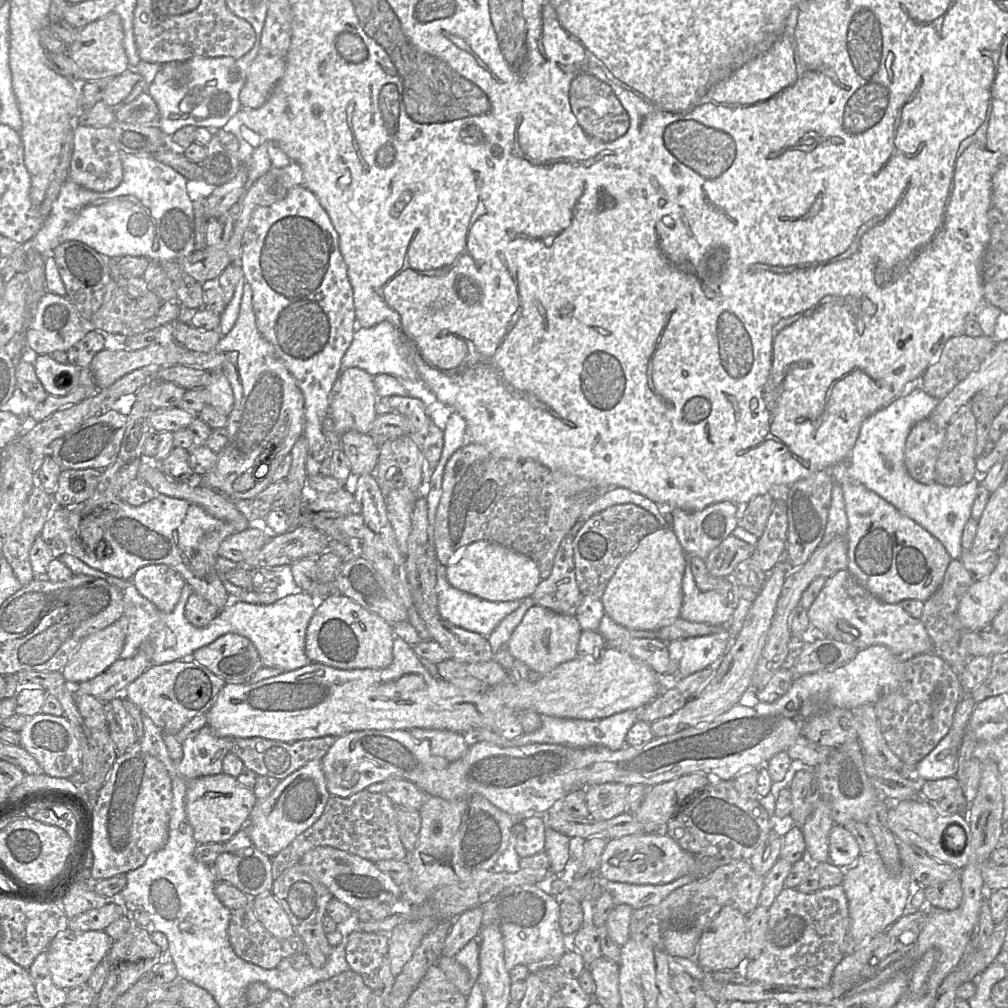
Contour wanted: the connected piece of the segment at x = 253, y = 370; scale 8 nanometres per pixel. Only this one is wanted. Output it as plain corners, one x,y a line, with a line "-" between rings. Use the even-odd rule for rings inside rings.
245,282
238,318
231,331
208,352
189,350
176,341
154,344
140,350
98,352
89,372
98,389
111,386
124,375
150,365
184,365
211,373
223,373
232,388
234,407
228,415
228,442
218,453
215,468
202,476
203,485
231,500
251,499
272,484
278,466
303,436
304,397
273,346
261,335
253,309
253,292

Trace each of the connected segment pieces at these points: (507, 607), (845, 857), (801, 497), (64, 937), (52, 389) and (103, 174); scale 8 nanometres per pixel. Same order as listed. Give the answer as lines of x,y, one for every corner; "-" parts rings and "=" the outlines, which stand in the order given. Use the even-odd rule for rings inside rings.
438,562
436,573
437,606
440,615
457,627
488,637
505,617
518,609
523,601
513,600
506,602
492,602
458,590
451,586
448,582
446,569
447,566
444,566
=
835,824
829,834
829,861
846,870
860,856
861,850
855,837
842,825
=
822,470
811,476
789,485
786,499
788,514
787,555
788,563
793,568
804,565
820,542
825,533
831,494
834,480
829,470
=
68,928
63,933
59,933
45,950
53,983
57,987
66,991
73,987
87,983
97,965
108,955
111,945
112,940
105,931
73,932
=
49,354
39,355
34,369
45,391
52,396
67,396
80,380
80,368
69,363
59,363
=
77,125
73,132
73,152
69,179
76,184
95,192
115,189
123,179
121,150
118,148
110,127
94,128

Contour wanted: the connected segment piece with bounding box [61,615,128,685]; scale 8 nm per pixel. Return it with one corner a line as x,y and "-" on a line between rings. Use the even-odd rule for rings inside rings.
122,615
113,624
83,639
61,670
67,683
77,685
89,681
118,660
124,647
127,624
126,616

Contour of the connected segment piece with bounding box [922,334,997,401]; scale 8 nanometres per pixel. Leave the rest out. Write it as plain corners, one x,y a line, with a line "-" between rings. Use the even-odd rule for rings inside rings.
963,334
950,338
939,361
923,374
922,389
941,401
980,366
996,344
994,337
983,335
969,337

